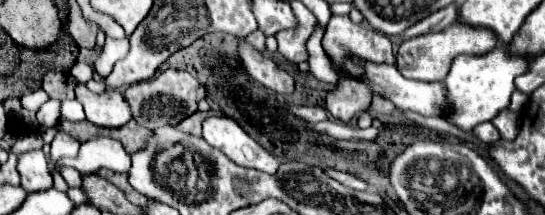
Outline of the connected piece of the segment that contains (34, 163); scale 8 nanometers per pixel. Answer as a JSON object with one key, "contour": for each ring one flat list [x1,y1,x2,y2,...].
{"contour":[[30,150,20,154,16,168,20,168,20,180,26,192,52,188,52,174,48,170,48,160,42,150]]}

